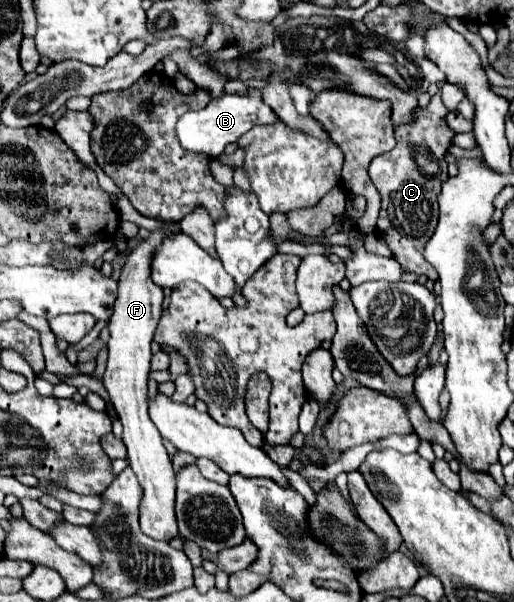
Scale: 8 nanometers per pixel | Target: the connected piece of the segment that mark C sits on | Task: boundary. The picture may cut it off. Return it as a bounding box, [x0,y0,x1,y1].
[370,95,454,281]

